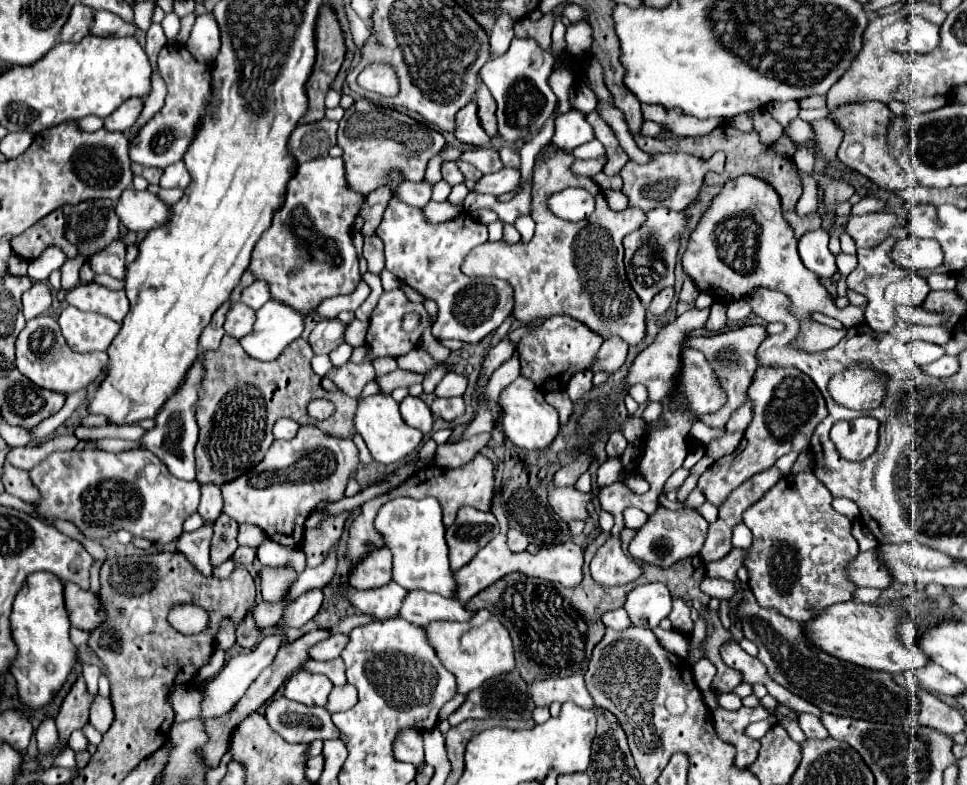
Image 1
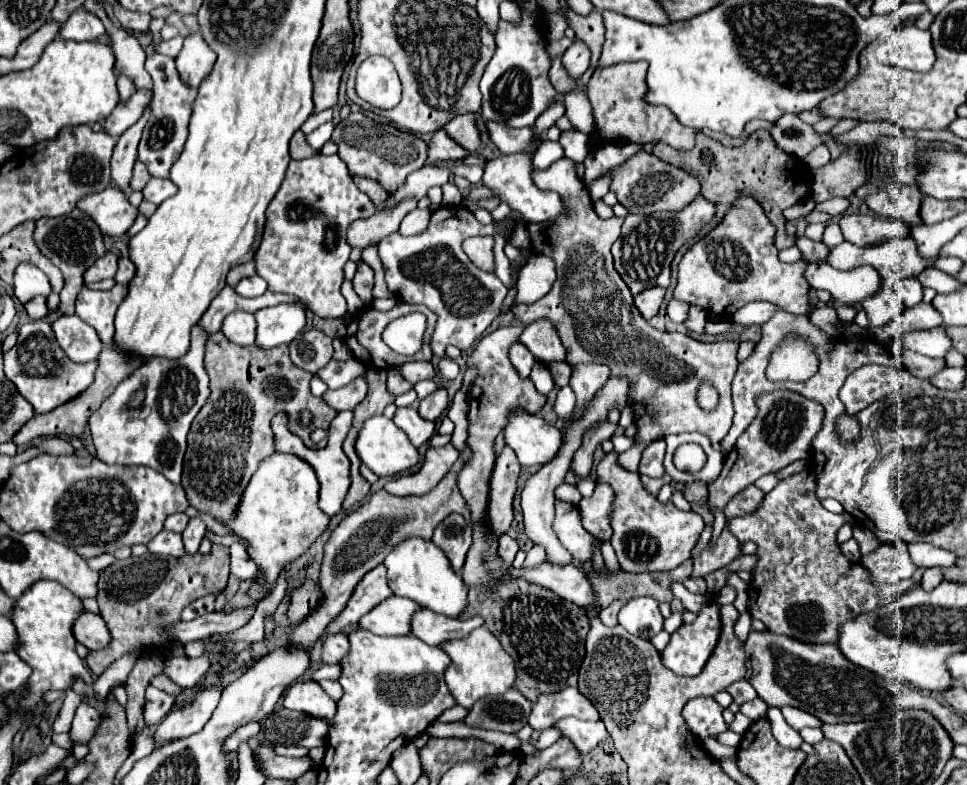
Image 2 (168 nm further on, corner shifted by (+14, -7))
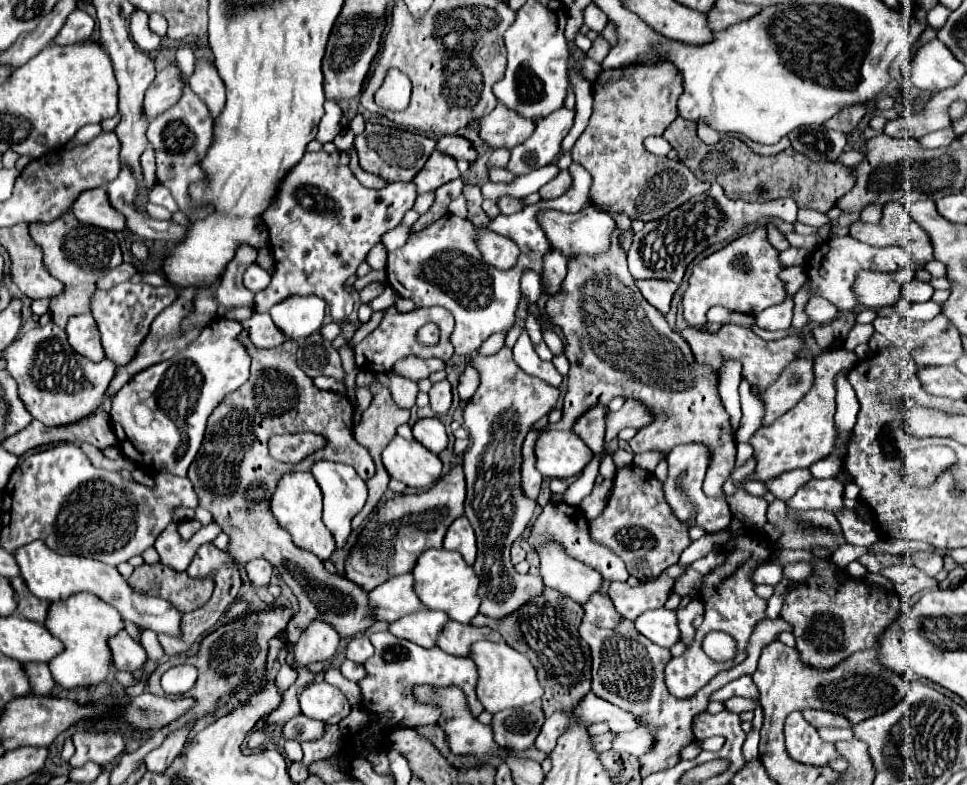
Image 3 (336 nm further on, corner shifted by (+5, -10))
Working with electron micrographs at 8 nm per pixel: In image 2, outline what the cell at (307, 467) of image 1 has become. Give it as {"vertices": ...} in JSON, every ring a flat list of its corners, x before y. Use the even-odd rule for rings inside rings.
{"vertices":[[275,453,259,465,259,469,251,477,251,481,241,497,235,519,225,523,237,535,241,535,243,539,247,539,251,543,249,555,257,563,257,567,261,567,265,571,265,585,269,589,275,585,277,575,283,569,283,565,297,559,299,555,303,555,315,543,315,539,329,527,329,517,325,513,321,513,317,501,319,501,319,481,315,477,315,471,309,467,309,463,305,463,303,459,299,459,295,455]]}

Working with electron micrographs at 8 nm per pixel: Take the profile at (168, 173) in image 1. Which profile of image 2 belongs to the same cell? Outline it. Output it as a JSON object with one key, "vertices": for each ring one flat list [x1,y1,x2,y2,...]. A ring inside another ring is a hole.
{"vertices":[[155,177,143,189,145,201,151,201,155,205,161,205,165,199,169,199,175,193,177,193,177,187,169,179,155,179]]}

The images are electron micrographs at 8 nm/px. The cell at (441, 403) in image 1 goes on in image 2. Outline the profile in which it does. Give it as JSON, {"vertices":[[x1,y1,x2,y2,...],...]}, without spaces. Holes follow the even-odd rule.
{"vertices":[[439,387,433,395,421,399,419,415,429,421,437,421,445,409,447,409,447,391,445,387]]}

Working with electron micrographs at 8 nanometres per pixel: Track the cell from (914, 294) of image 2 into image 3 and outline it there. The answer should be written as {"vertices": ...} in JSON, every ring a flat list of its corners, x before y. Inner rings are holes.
{"vertices":[[916,278,906,282,906,286,902,288,902,296,910,302,928,302,932,294,934,294,934,288,928,282,920,282]]}

